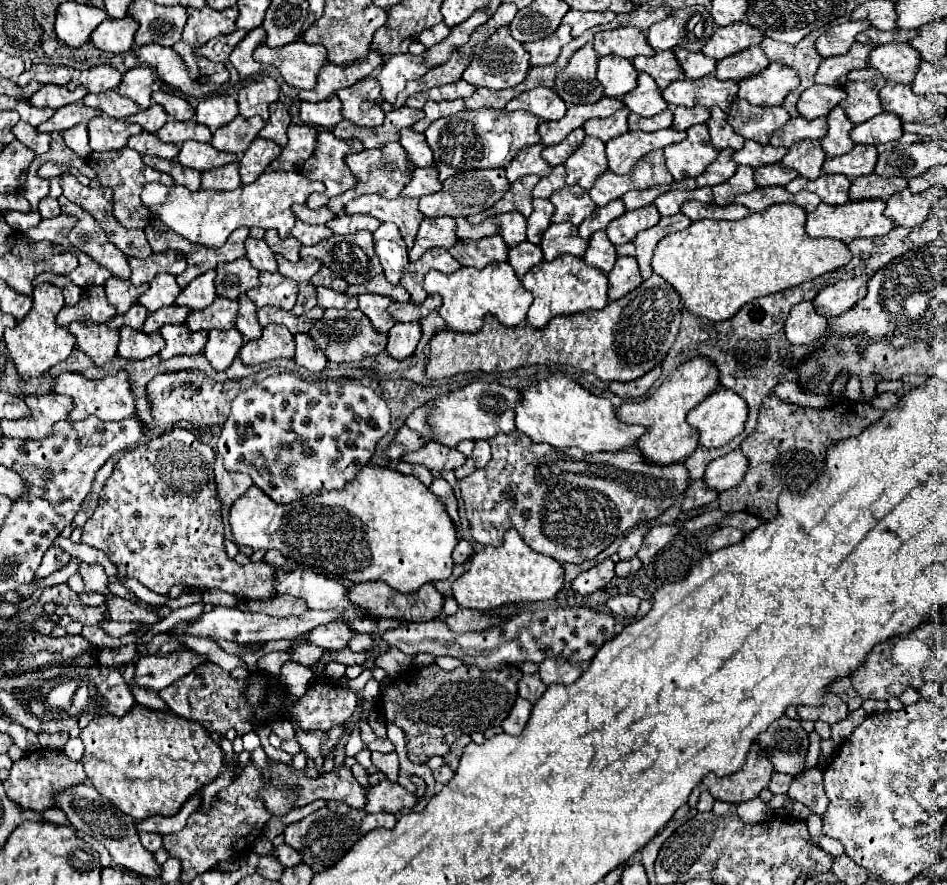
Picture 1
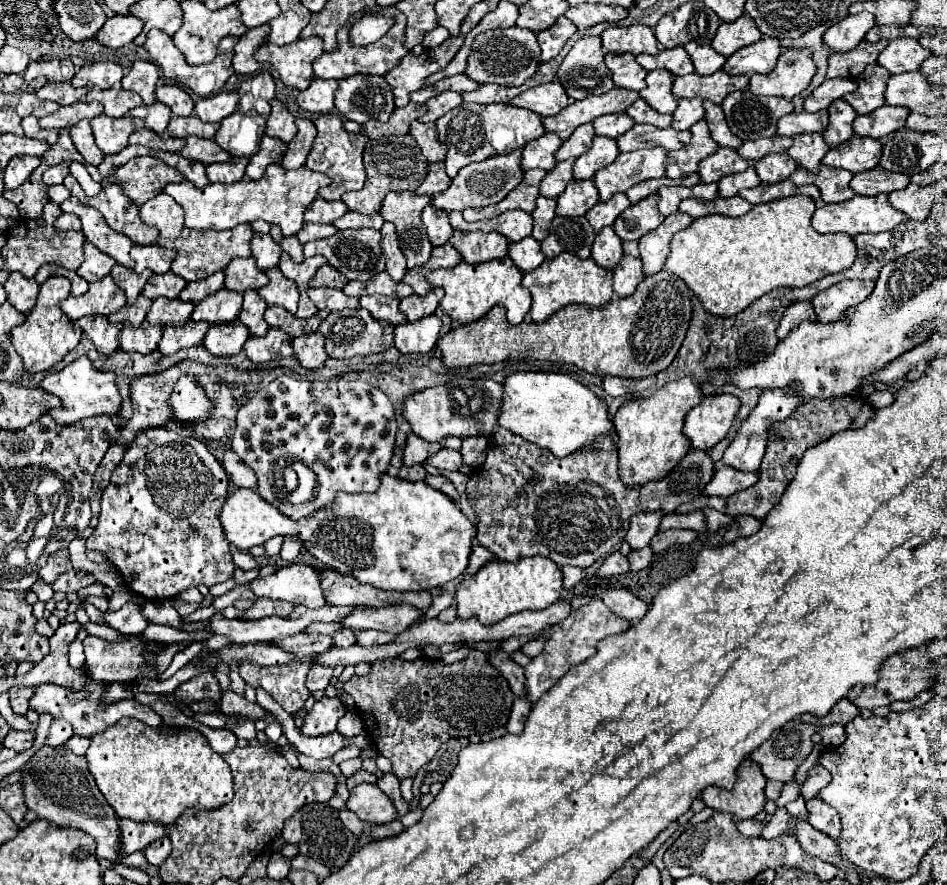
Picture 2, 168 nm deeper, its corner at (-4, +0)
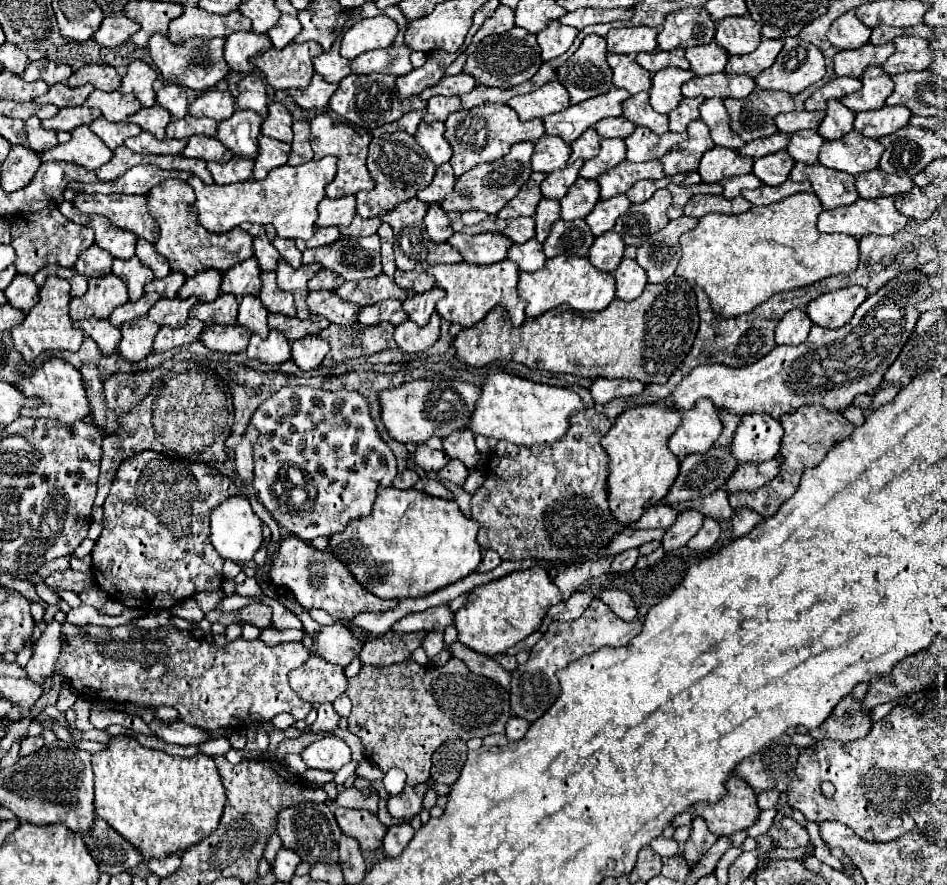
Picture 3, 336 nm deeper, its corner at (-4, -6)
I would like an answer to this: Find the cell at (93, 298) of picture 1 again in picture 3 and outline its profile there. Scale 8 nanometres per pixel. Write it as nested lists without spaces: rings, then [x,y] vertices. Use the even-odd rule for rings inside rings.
[[[115,274],[89,278],[87,292],[71,300],[71,318],[109,318],[109,314],[127,300],[125,282],[121,282]]]

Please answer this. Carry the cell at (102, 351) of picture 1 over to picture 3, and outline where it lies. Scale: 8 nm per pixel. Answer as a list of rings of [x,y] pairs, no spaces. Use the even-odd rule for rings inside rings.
[[[107,318],[105,320],[75,321],[73,322],[74,326],[78,326],[87,336],[91,336],[103,354],[113,354],[117,350],[117,344],[121,340],[121,332]]]

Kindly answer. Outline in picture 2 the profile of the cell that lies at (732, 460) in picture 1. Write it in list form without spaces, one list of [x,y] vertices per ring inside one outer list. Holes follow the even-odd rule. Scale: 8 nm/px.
[[[763,390],[759,396],[759,404],[751,410],[749,418],[741,424],[737,438],[731,442],[731,446],[725,450],[723,454],[723,464],[733,466],[741,472],[757,472],[765,454],[765,446],[767,446],[767,428],[771,426],[771,422],[775,420],[785,420],[789,418],[789,414],[793,414],[793,410],[797,406],[801,406],[807,398],[801,398],[797,394],[789,394],[789,390]]]

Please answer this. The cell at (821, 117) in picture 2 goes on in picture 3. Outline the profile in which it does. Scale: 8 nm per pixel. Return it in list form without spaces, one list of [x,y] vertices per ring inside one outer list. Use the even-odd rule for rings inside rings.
[[[793,110],[789,114],[779,114],[775,118],[775,124],[777,124],[777,128],[781,132],[793,134],[793,132],[805,130],[805,128],[813,128],[815,130],[819,126],[819,122],[823,120],[823,116],[825,116],[823,110],[821,112],[807,112],[807,110],[797,112],[797,110]]]

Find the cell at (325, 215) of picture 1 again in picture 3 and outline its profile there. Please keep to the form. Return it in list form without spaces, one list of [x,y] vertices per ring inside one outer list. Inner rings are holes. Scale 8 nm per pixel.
[[[355,196],[325,198],[319,204],[317,226],[349,226],[355,216]]]

